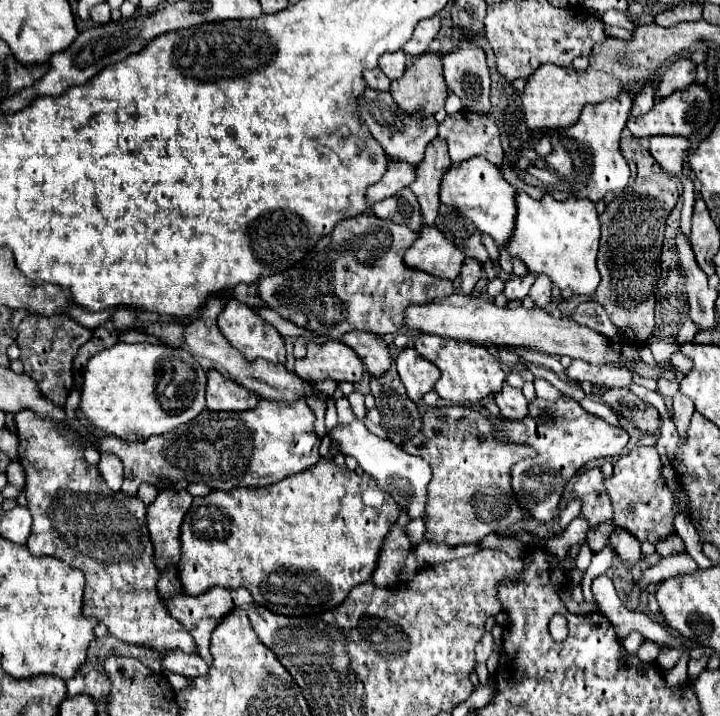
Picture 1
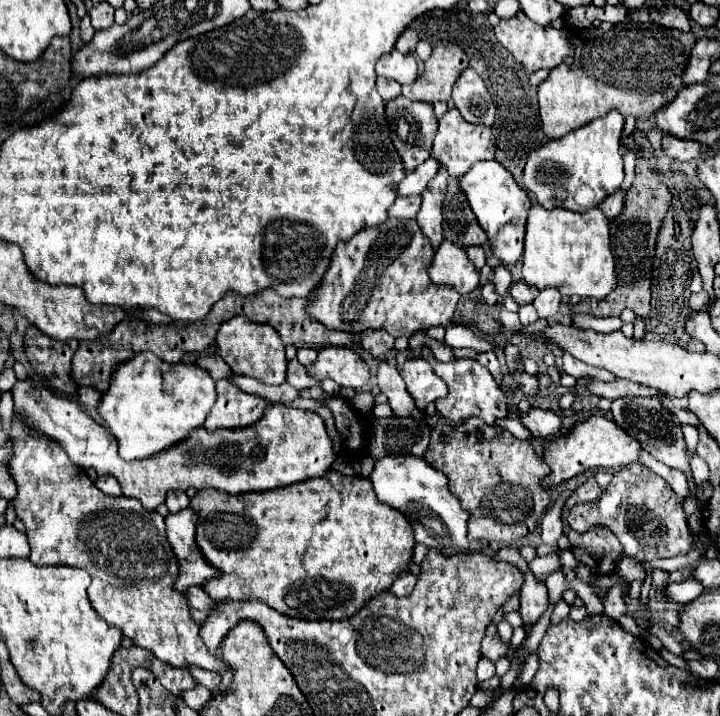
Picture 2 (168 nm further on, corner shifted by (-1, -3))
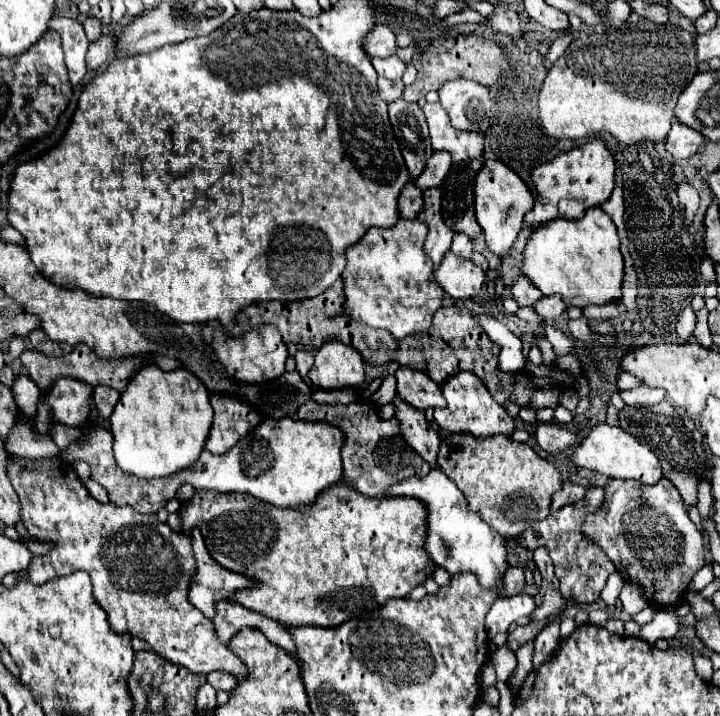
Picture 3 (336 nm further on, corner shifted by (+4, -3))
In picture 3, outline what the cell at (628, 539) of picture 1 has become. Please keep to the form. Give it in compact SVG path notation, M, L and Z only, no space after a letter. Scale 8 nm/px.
M624 584L622 592L620 592L620 600L624 604L624 612L628 612L630 616L638 614L640 610L644 610L650 604L638 584Z

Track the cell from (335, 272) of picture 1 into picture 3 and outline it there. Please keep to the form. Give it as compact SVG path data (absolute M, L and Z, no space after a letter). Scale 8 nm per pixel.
M400 218L390 228L368 228L364 238L344 252L344 314L350 320L386 328L396 340L430 328L434 312L442 306L444 288L434 280L432 260L422 248L426 234L426 224Z

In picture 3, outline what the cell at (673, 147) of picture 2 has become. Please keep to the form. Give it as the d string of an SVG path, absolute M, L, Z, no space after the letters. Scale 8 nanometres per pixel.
M674 122L672 130L666 136L666 150L674 158L688 158L698 152L702 142L704 142L704 138L700 132L692 132L688 126Z

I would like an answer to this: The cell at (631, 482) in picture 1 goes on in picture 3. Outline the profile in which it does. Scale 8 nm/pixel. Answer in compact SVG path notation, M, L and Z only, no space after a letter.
M608 478L602 512L586 516L582 534L608 554L626 582L644 586L644 596L654 606L676 606L692 576L704 566L704 536L688 518L684 500L668 478L652 486L638 484L638 480Z

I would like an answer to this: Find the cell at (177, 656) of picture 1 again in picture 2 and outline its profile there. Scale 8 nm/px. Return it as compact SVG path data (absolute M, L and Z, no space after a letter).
M189 668L189 672L195 676L195 680L199 680L199 684L203 684L209 690L217 690L219 682L221 682L221 674L217 672L209 672L209 670L201 670L201 668Z

